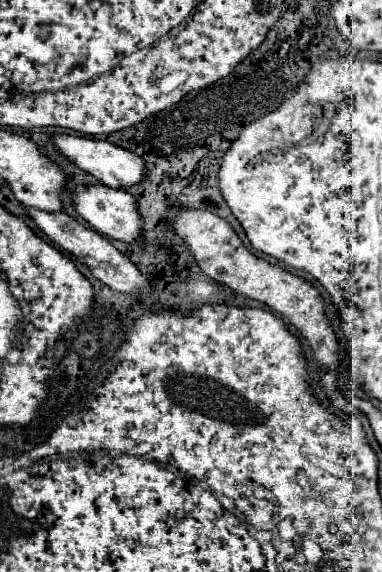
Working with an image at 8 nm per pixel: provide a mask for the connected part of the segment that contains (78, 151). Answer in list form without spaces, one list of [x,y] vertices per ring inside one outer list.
[[[56,134],[50,138],[54,148],[66,156],[74,166],[78,166],[80,170],[92,174],[94,178],[98,178],[102,184],[106,186],[112,186],[112,188],[126,188],[126,186],[132,186],[132,184],[138,184],[140,180],[144,180],[146,176],[146,170],[144,170],[144,162],[120,148],[120,146],[114,146],[110,142],[104,142],[104,140],[94,140],[94,138],[82,138],[82,136],[72,136],[72,134]]]

